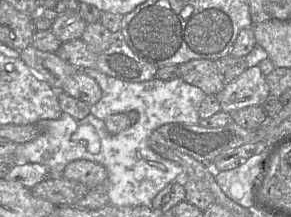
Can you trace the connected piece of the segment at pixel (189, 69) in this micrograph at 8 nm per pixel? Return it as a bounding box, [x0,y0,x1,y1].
[179,59,224,95]

